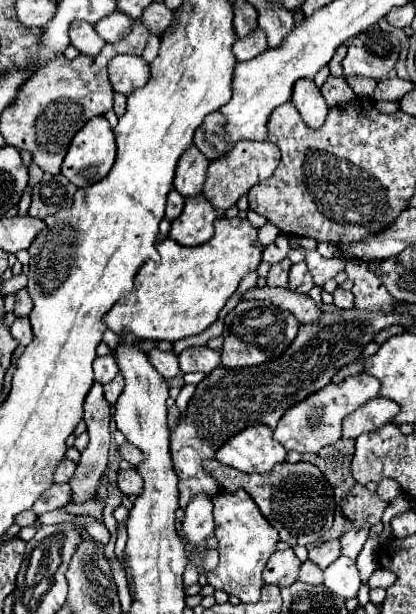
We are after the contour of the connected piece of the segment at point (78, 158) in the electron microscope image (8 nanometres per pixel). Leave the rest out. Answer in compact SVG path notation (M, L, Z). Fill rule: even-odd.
M95 117L93 121L85 123L85 127L73 137L71 147L63 159L63 167L61 173L77 187L89 187L97 181L101 181L109 169L113 167L115 161L115 137L113 137L113 129L109 127L105 117Z

